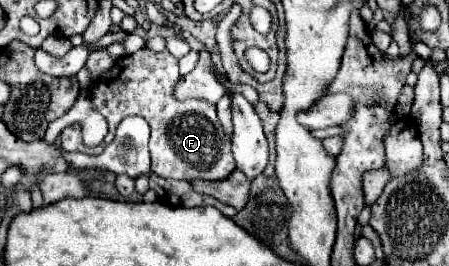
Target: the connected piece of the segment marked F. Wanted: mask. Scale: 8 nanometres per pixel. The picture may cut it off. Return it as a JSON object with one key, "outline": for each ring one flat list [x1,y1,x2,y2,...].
{"outline":[[141,48,135,54,119,58,91,88,89,96,93,108,107,118,109,136,105,136,103,144,97,148,87,148,81,142,81,126,73,124,61,132,61,148,67,152,85,152,97,154,103,152,105,146,113,140,113,132,117,124,129,116,139,114,151,126,151,172,161,178,177,178,177,180,223,180,233,172,235,160,231,154,231,140,223,134,223,128,217,118,217,108,201,98,177,100,175,86,179,82,179,64,177,58,167,50,153,52,149,48]]}

